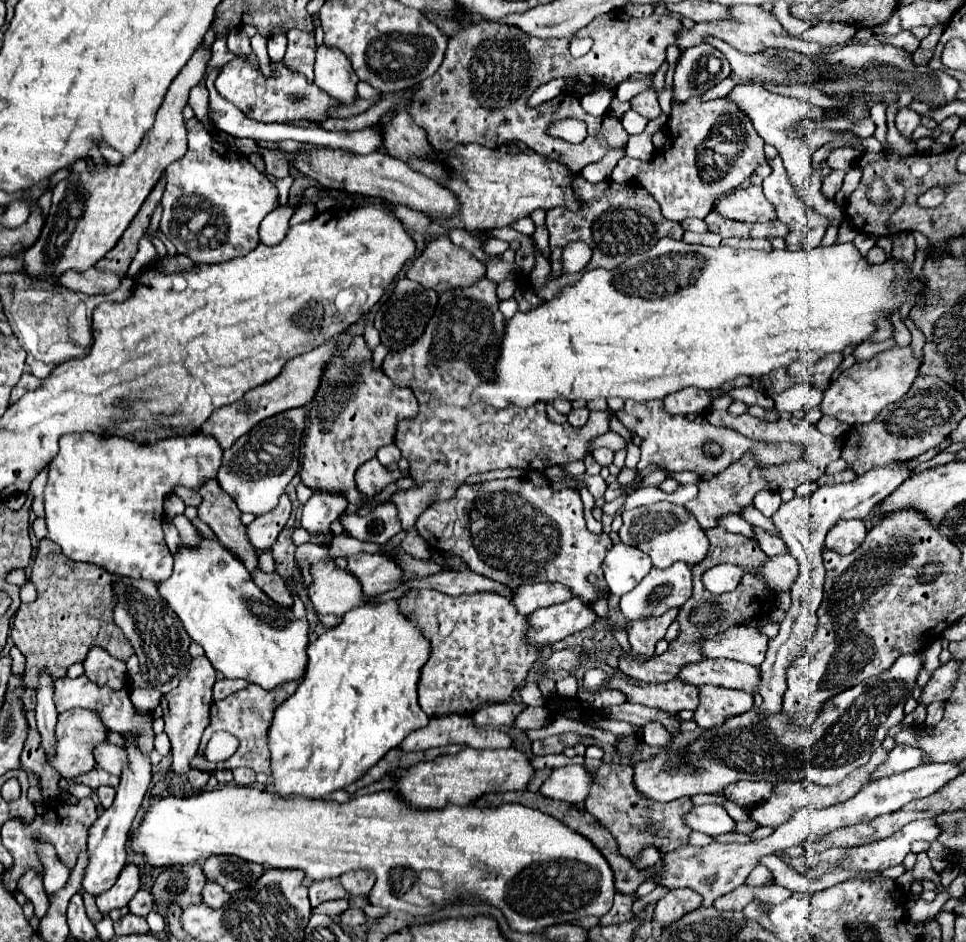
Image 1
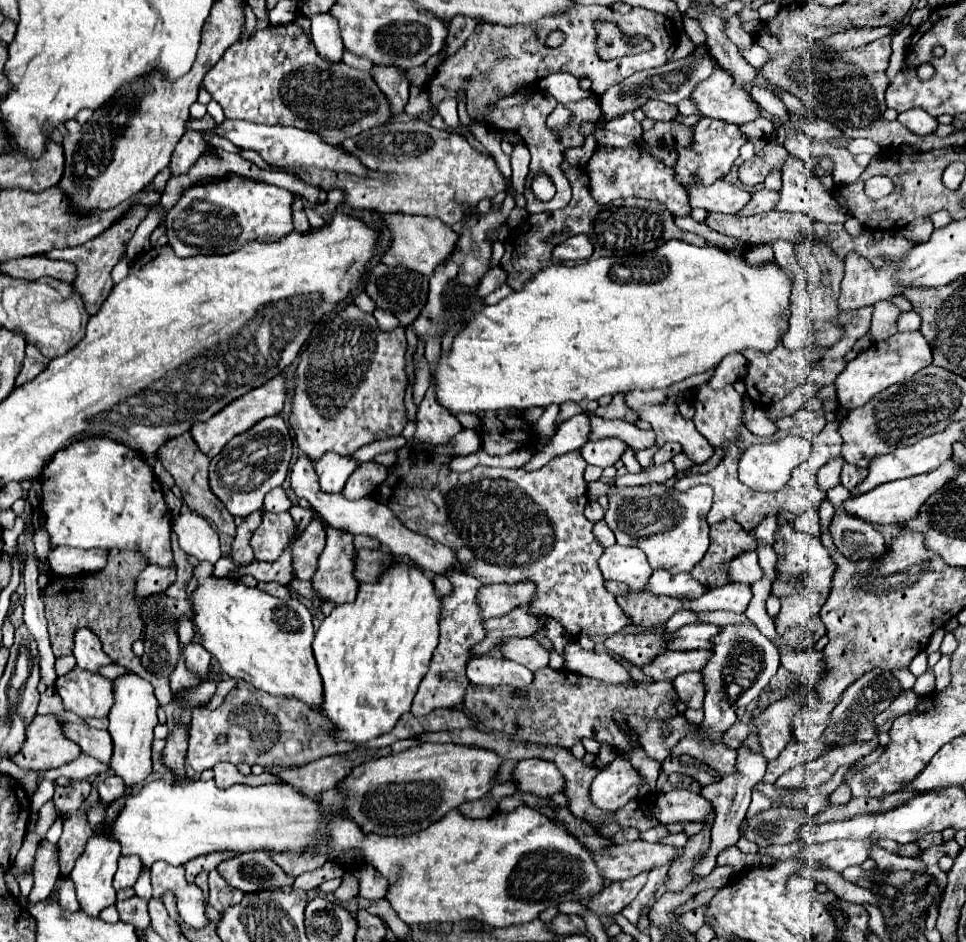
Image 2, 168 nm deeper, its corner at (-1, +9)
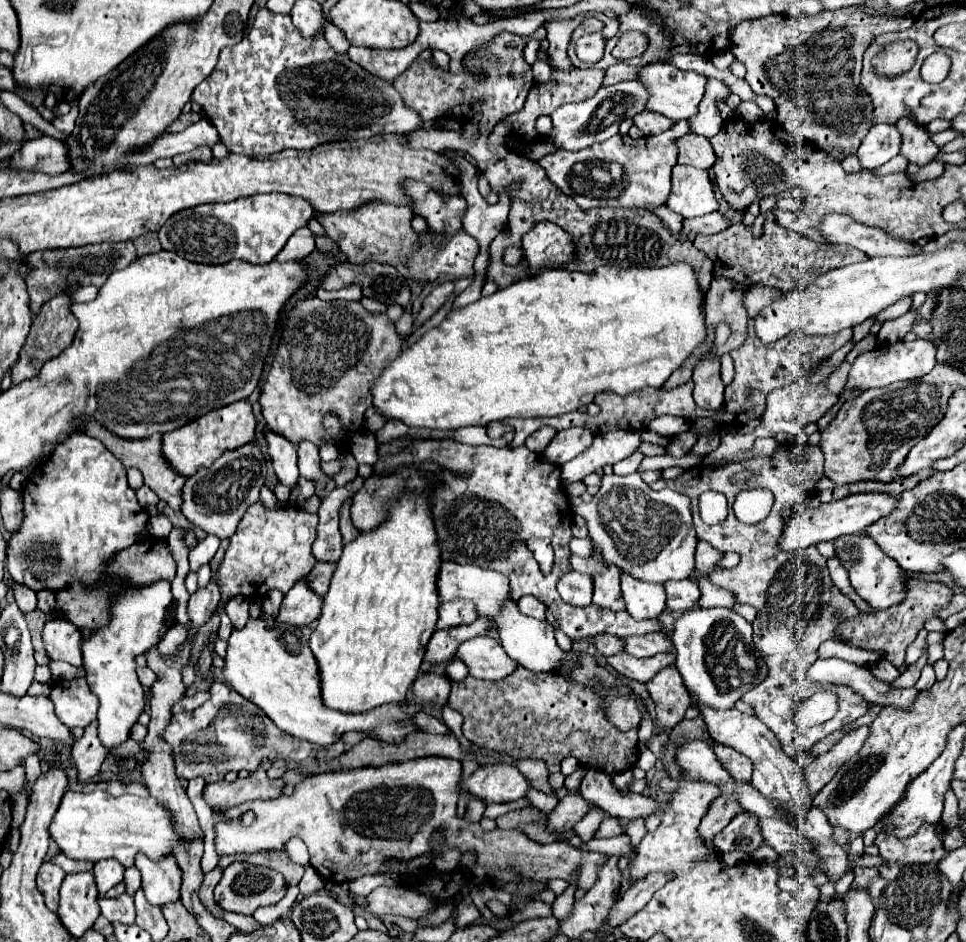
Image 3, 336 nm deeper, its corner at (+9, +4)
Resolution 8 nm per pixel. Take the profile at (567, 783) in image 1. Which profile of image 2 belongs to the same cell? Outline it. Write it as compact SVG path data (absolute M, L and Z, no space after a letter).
M541 758L521 760L513 770L513 778L519 782L521 792L533 792L543 798L565 790L565 778L559 768Z

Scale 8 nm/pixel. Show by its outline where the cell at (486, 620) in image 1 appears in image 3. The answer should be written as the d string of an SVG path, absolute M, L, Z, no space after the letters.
M423 673L417 677L413 683L413 695L417 701L431 701L437 705L445 705L449 697L449 679L447 675L433 675L433 673Z

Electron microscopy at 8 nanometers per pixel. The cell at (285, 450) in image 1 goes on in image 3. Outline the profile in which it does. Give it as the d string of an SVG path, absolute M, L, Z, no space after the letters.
M247 443L237 451L225 453L211 467L197 471L187 477L181 489L181 513L189 523L201 527L207 535L215 535L219 539L229 539L237 531L241 515L249 505L259 499L259 489L265 483L267 465L263 465L263 455L257 445Z

